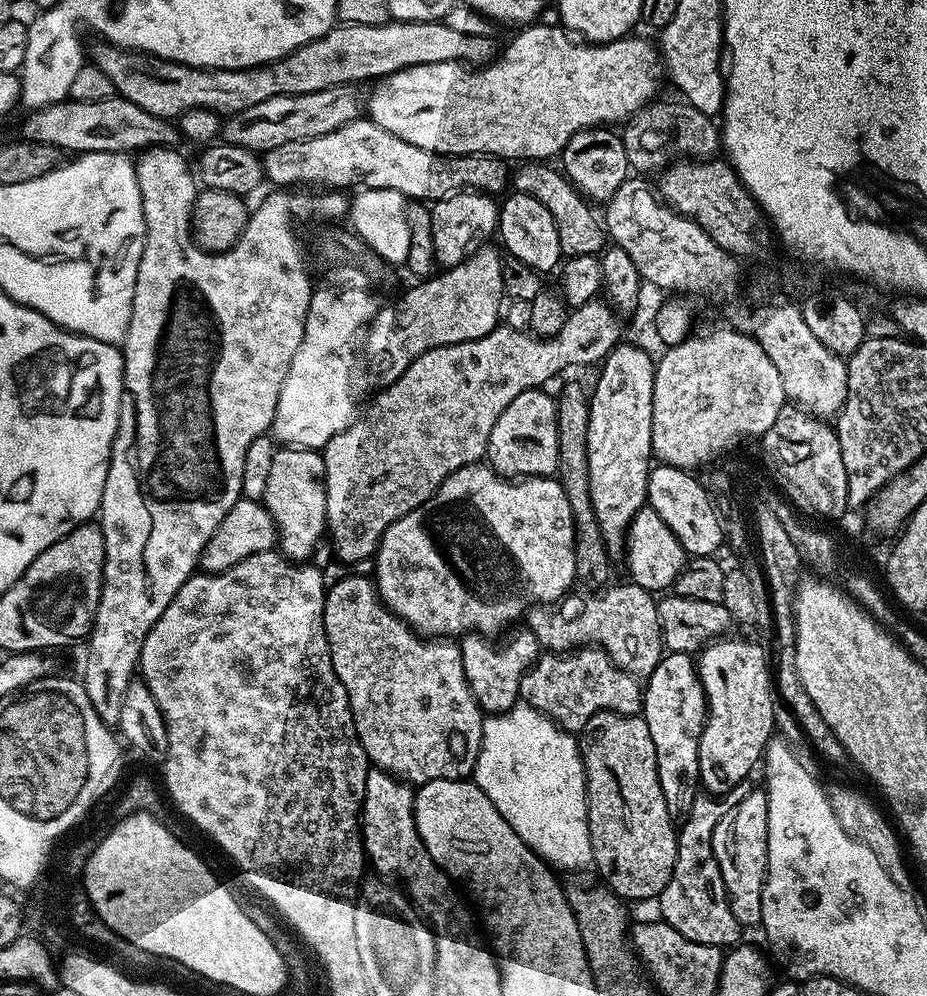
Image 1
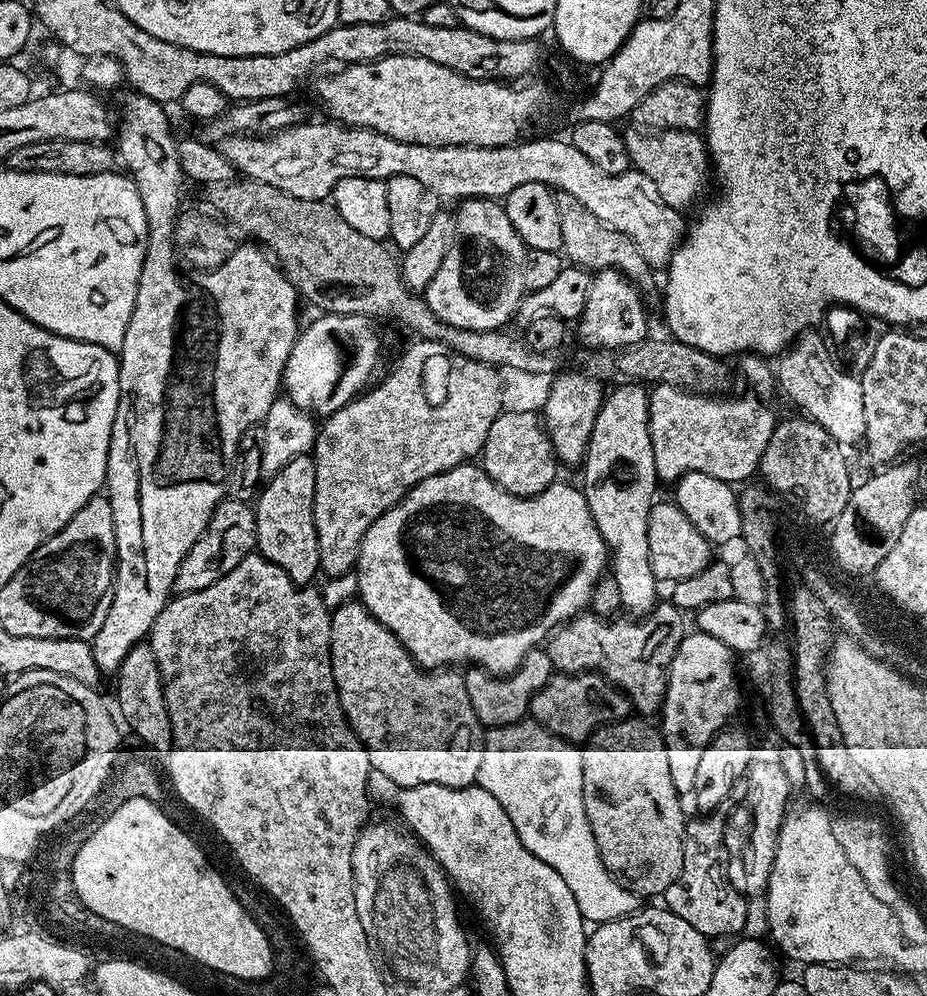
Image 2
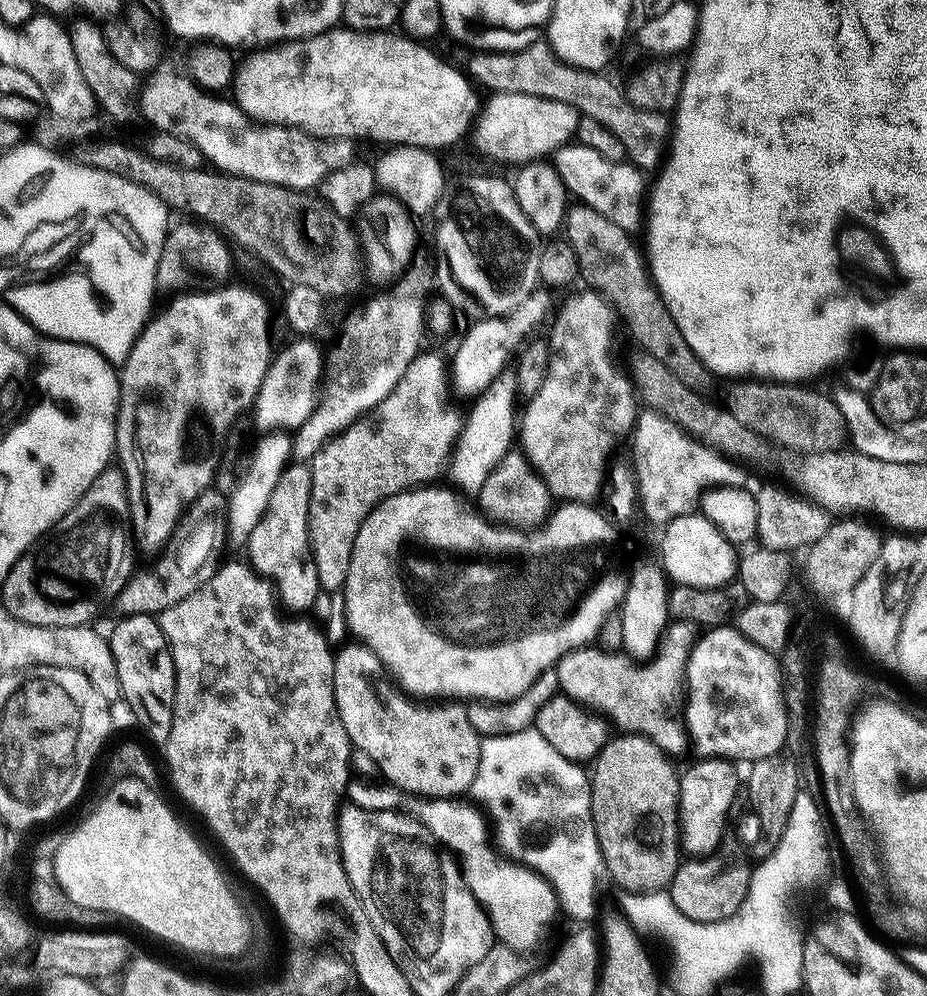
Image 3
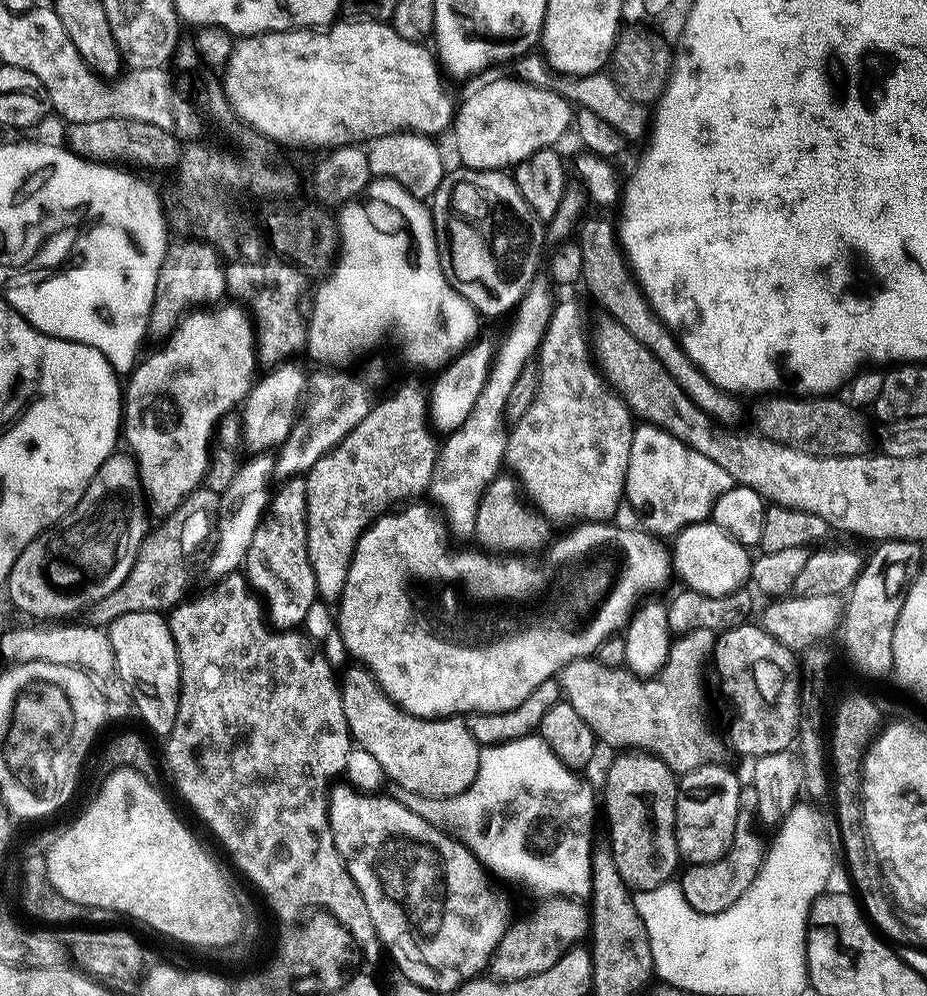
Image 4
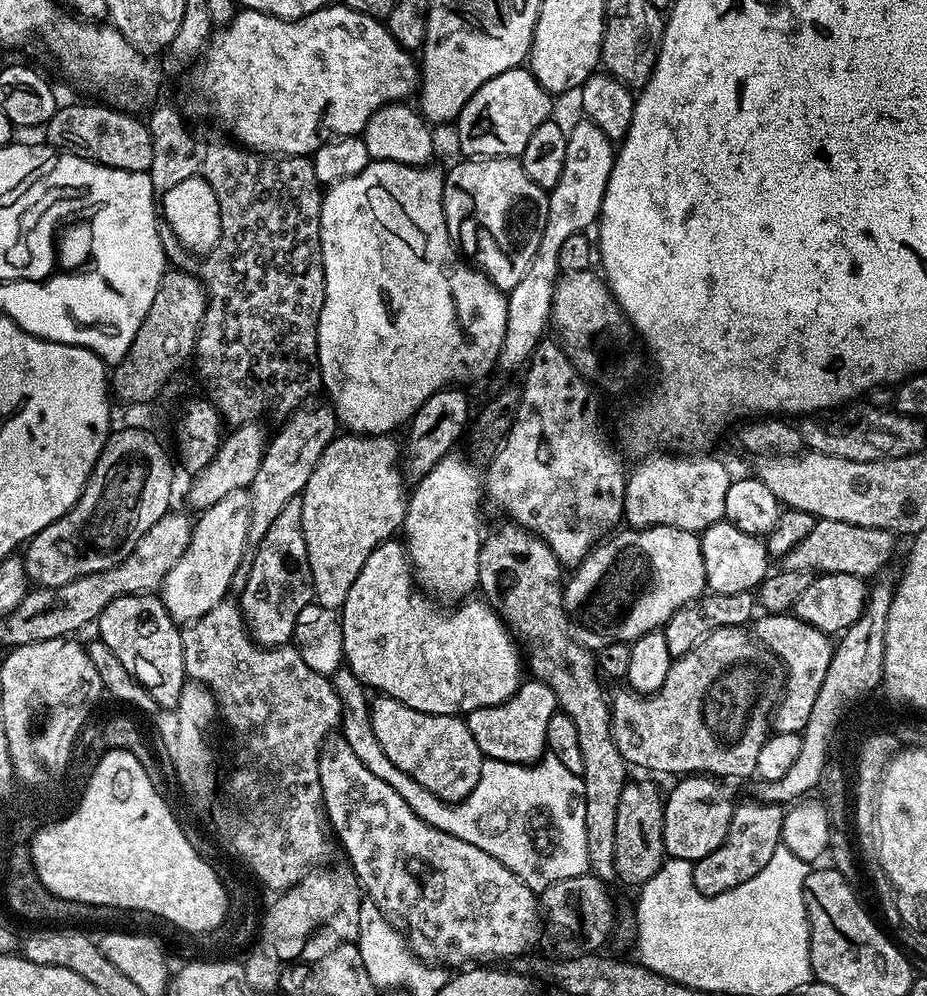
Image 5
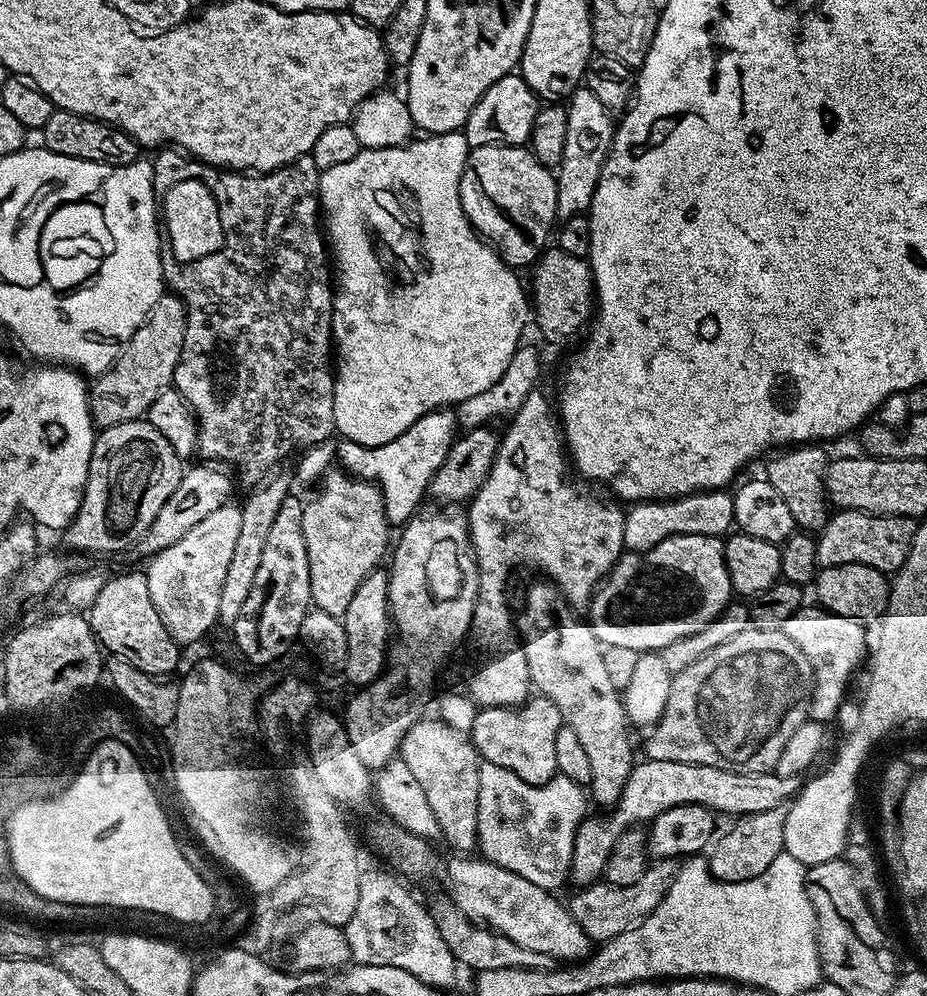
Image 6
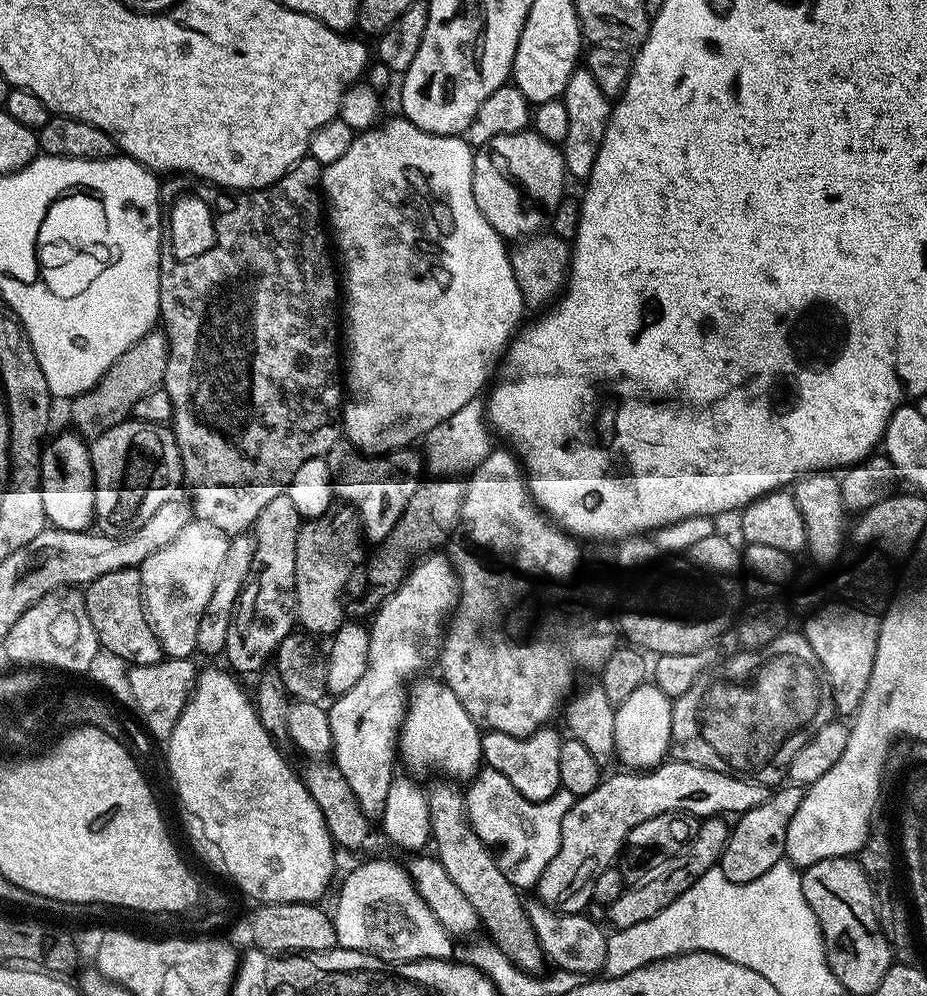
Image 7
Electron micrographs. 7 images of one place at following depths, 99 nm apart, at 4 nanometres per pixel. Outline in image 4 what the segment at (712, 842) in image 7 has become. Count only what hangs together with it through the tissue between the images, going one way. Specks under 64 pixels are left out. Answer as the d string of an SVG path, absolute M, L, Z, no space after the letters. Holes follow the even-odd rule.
M552 894L532 912L529 920L509 923L500 947L490 961L490 972L498 980L517 980L550 970L558 958L577 947L590 932L590 908L583 899L568 894Z

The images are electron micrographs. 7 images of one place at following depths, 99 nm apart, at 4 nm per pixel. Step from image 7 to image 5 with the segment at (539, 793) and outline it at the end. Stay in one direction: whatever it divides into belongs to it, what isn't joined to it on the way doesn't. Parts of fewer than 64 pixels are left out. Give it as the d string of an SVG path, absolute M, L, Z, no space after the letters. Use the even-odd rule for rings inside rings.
M525 679L509 700L494 706L482 706L467 713L466 723L478 750L487 759L511 764L530 764L545 755L548 747L546 726L558 711L554 690L546 682Z

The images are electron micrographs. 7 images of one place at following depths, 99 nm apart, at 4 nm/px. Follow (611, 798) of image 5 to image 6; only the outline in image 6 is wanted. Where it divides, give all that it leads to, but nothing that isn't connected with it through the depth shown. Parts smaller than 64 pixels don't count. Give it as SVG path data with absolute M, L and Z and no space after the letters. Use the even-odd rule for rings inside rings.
M543 583L529 586L528 593L524 596L524 609L518 612L514 620L515 631L524 639L522 647L526 654L528 678L531 687L539 695L550 698L550 702L558 706L558 714L562 714L565 724L568 724L570 730L574 730L580 739L590 762L590 782L587 787L590 789L591 803L614 806L620 801L620 795L624 793L624 787L634 767L632 740L628 737L630 721L624 712L622 692L614 686L614 682L610 682L604 661L605 645L601 644L594 634L591 623L584 621L583 624L572 613L573 605L555 584Z

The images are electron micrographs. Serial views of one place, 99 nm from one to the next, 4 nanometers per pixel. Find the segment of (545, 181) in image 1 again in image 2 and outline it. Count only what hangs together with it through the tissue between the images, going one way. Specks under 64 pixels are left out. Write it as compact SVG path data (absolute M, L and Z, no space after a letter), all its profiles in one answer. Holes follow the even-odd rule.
M556 192L556 205L558 218L562 218L562 252L573 265L589 270L613 268L623 274L631 284L635 284L638 289L646 289L645 287L654 276L654 270L646 262L646 258L638 254L638 246L634 246L634 242L630 242L626 234L594 218L594 214L590 214L590 210L586 210L582 202L574 198L574 194Z

